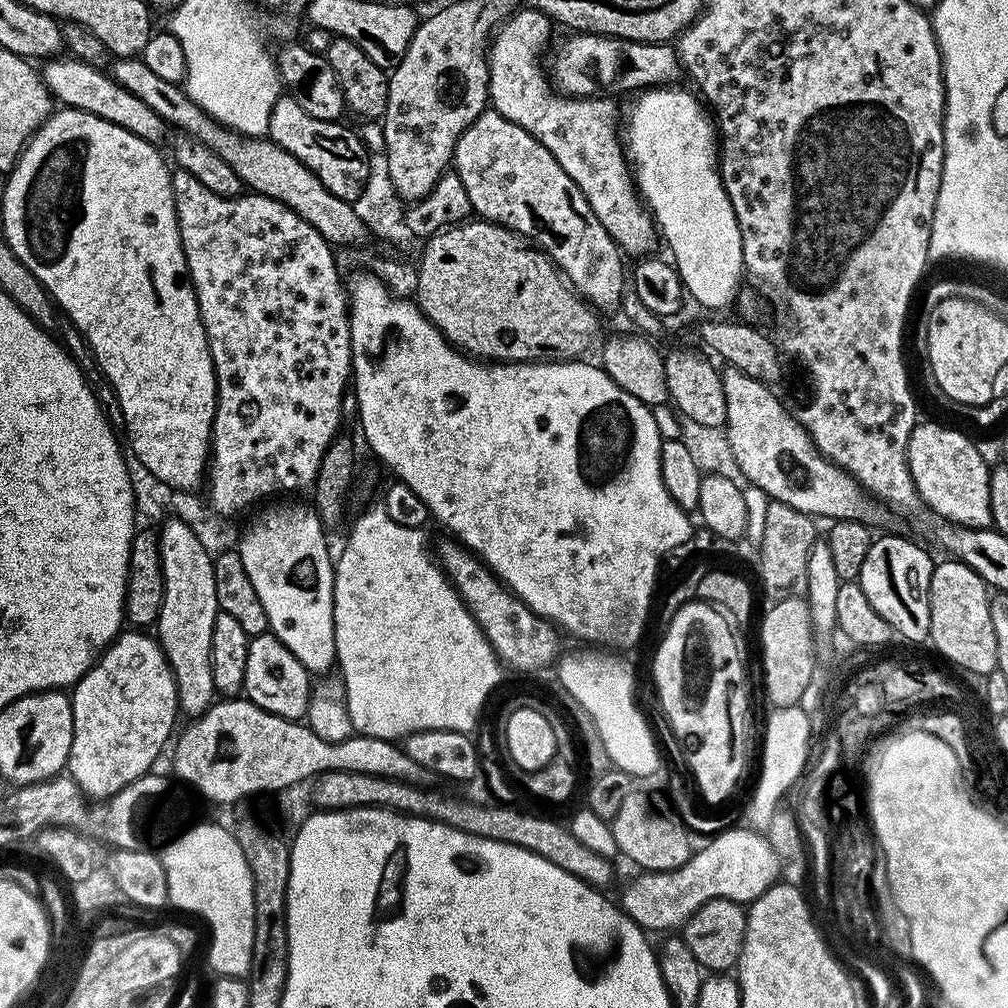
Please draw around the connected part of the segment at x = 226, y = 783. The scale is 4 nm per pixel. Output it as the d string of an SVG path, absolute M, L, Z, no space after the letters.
M247 698L217 699L201 716L187 722L189 724L184 729L179 729L171 749L175 779L189 784L200 796L205 793L215 795L226 806L259 792L277 794L292 790L303 780L311 781L334 770L374 774L419 786L427 785L430 780L426 769L406 755L399 743L353 734L344 741L331 744L318 738L307 723L270 714Z

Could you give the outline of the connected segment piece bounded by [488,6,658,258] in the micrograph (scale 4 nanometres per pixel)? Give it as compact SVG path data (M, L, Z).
M531 6L521 7L495 29L488 50L488 98L491 107L502 118L522 126L570 174L582 190L590 210L606 226L610 238L621 253L643 258L655 253L658 229L652 213L636 191L634 177L622 143L622 132L616 129L616 104L603 100L600 94L573 98L561 95L550 83L545 59L549 51L553 21Z

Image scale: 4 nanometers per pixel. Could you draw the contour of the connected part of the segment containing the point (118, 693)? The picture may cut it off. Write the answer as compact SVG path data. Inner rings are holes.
M144 630L121 631L70 692L74 730L66 772L93 800L107 800L130 786L130 782L149 775L153 771L152 763L159 758L164 747L169 747L177 727L176 679L166 654L160 648L159 639L148 634Z

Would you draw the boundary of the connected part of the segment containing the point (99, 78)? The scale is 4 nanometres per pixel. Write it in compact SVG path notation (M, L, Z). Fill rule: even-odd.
M59 56L46 60L40 73L49 92L61 105L82 109L104 121L114 122L115 125L130 130L130 134L149 140L151 144L161 143L160 139L166 131L166 125L161 116L155 114L154 110L150 109L150 106L142 102L140 98L135 98L134 94L130 94L105 71L102 73L92 65L76 58Z

